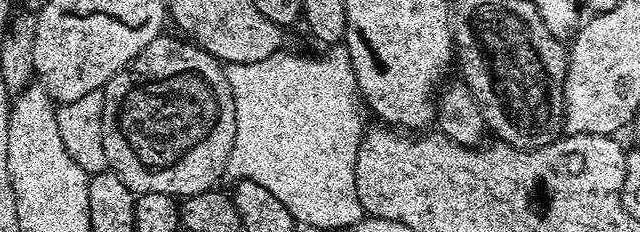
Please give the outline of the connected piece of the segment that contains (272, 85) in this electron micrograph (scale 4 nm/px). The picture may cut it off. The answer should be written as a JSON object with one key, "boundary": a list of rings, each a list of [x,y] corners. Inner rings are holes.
{"boundary":[[[278,52],[254,62],[230,62],[225,66],[235,104],[235,140],[224,177],[263,184],[288,210],[292,206],[361,206],[356,188],[356,164],[363,137],[363,106],[348,53],[325,54],[322,58],[285,53]]]}

